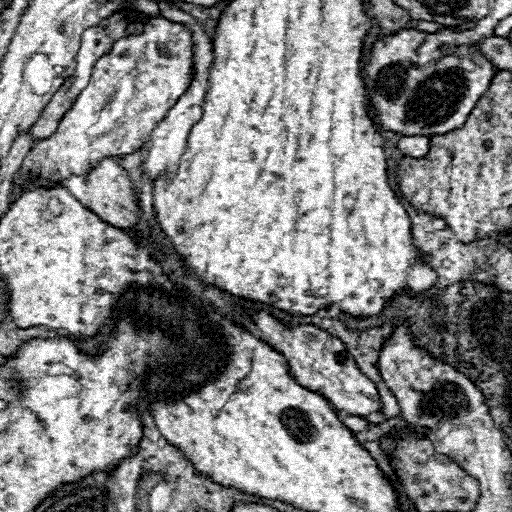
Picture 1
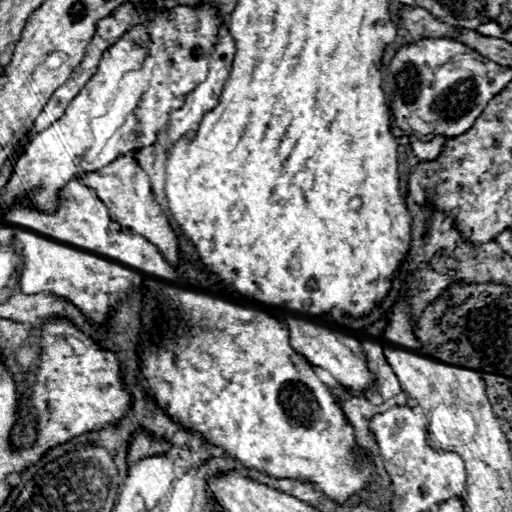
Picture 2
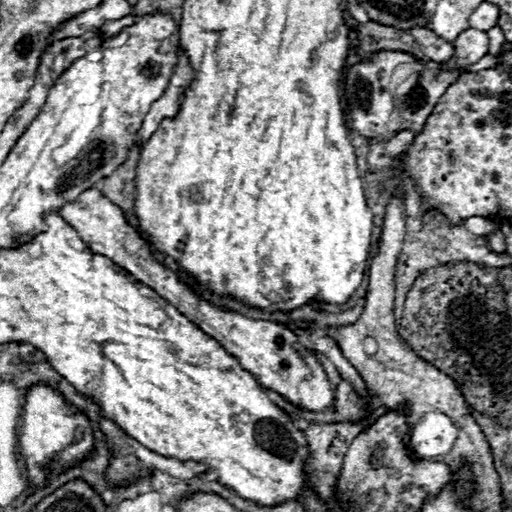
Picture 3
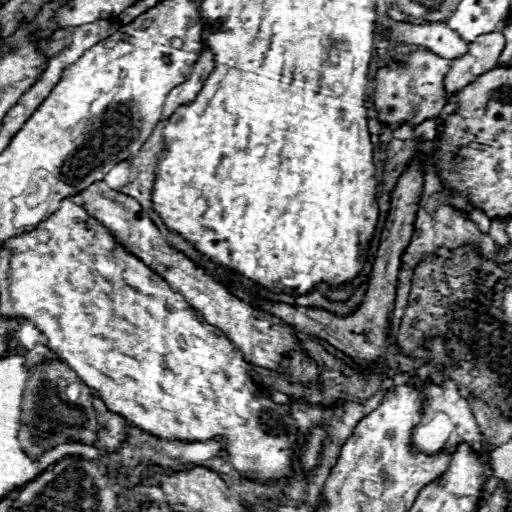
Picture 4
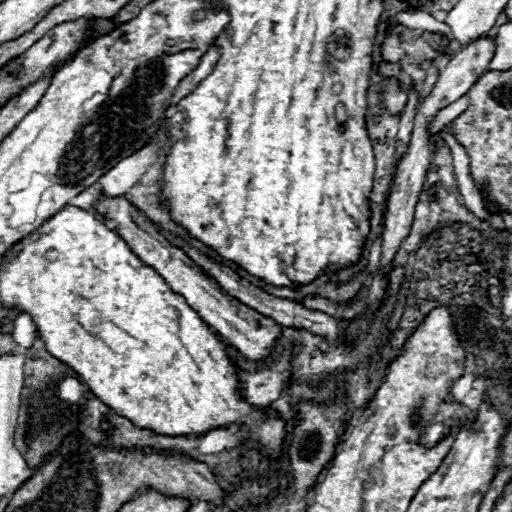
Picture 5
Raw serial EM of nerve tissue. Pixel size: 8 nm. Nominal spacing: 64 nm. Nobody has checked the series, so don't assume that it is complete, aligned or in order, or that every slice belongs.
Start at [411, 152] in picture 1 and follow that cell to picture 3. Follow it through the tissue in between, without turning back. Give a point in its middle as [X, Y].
[399, 143]

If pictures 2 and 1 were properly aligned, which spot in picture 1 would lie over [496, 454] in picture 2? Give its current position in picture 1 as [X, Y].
[497, 457]

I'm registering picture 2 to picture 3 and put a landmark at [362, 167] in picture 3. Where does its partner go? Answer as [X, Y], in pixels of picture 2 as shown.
[404, 160]

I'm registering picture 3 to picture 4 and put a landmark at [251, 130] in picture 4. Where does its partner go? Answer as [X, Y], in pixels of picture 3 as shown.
[236, 137]

